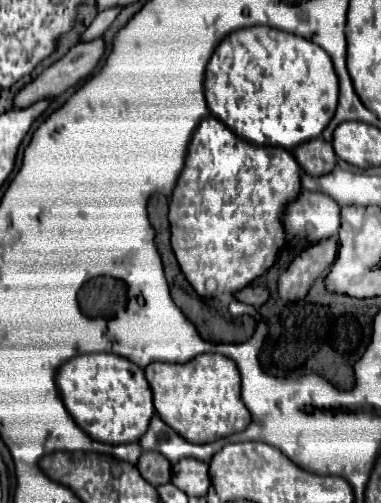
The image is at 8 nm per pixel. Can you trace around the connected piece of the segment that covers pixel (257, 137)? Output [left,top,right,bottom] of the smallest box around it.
[205,26,339,150]

